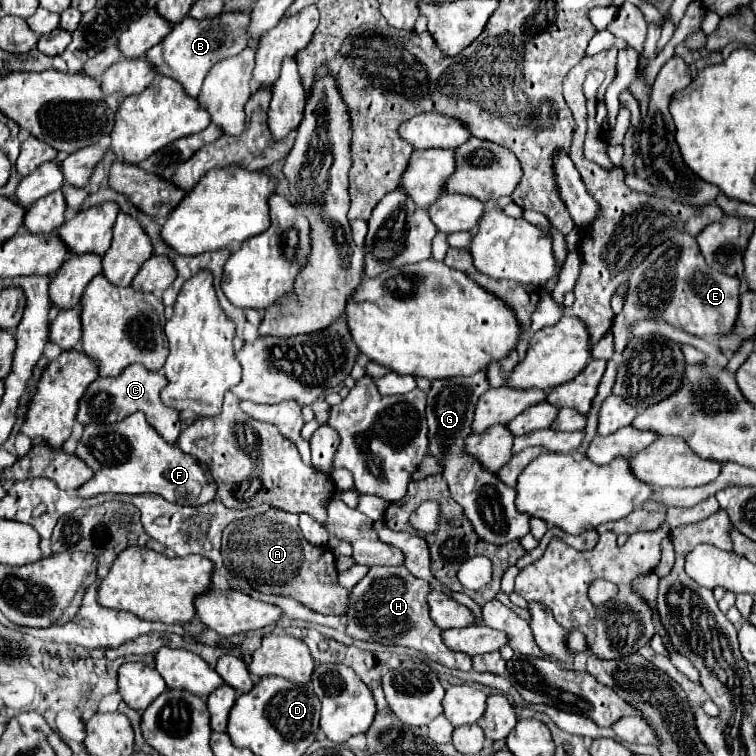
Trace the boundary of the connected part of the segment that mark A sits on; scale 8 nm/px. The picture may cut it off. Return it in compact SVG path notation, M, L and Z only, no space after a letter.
M271 507L263 515L227 525L223 531L221 555L229 573L245 577L249 585L261 593L293 597L323 615L343 615L347 609L349 591L337 581L335 555L329 547L317 547L305 541L295 513Z

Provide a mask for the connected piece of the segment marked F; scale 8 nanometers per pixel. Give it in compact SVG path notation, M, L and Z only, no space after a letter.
M141 411L119 423L85 425L75 455L93 469L93 477L77 489L81 499L101 493L157 493L167 501L183 505L203 505L215 499L215 481L207 475L203 465L159 437Z

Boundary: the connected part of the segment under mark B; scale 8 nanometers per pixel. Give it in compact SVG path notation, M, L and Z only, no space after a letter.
M221 13L215 19L205 19L201 23L185 17L179 25L171 29L171 33L161 43L147 51L145 59L155 67L159 75L171 77L181 83L183 91L189 97L197 97L209 69L217 61L233 57L247 47L247 39L243 39L243 31L247 31L247 19L249 13Z

